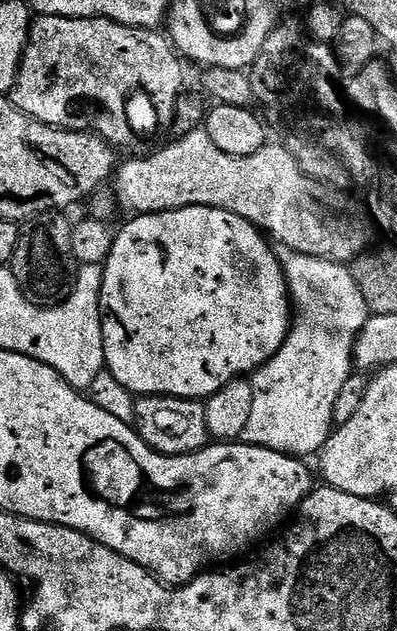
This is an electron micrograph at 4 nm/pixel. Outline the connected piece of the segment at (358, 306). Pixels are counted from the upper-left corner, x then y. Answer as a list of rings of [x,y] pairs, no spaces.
[[[286,255],[283,265],[293,308],[289,335],[283,348],[251,375],[251,416],[243,442],[305,460],[308,454],[320,455],[335,429],[335,402],[354,373],[353,350],[371,311],[348,265],[330,257]]]

